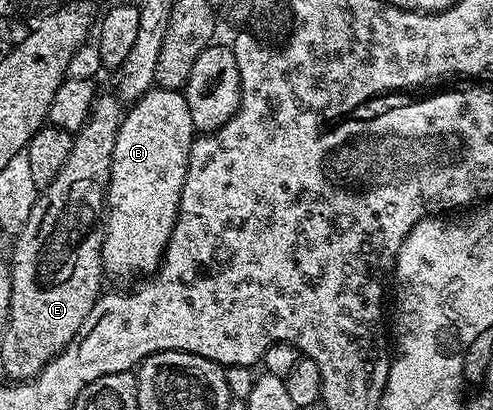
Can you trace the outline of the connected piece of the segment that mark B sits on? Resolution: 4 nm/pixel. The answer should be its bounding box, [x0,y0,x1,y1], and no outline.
[102,86,196,281]

